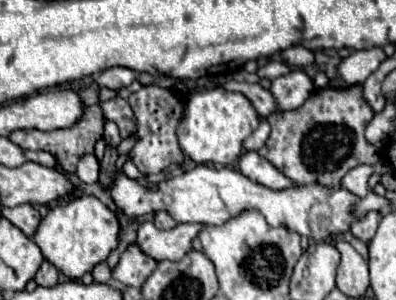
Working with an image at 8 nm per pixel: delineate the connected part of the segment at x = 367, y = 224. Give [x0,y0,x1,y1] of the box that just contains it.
[350,212,380,242]

